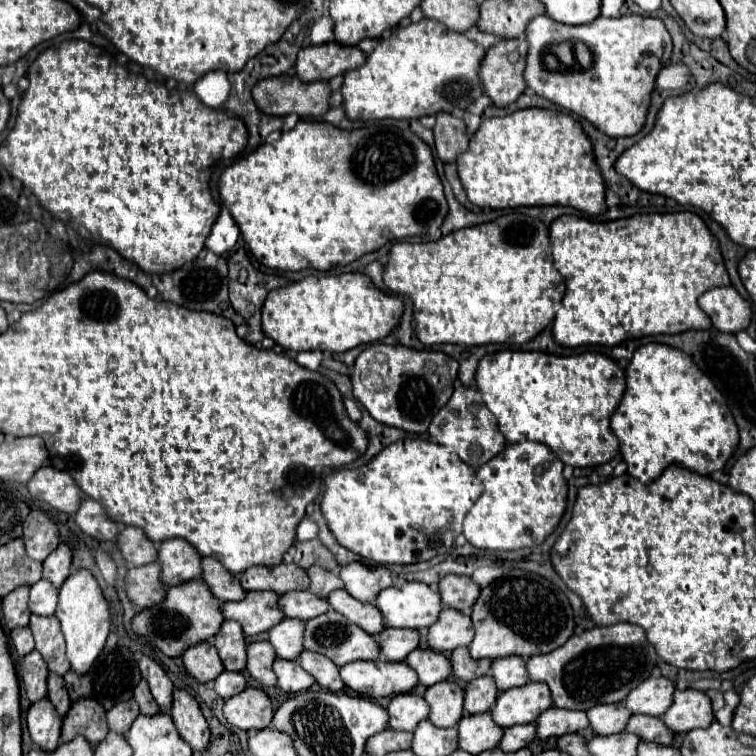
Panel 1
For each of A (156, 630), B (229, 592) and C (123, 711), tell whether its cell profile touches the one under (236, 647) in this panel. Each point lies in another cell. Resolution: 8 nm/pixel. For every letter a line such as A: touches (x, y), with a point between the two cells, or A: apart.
A: touches (218, 630)
B: apart
C: apart

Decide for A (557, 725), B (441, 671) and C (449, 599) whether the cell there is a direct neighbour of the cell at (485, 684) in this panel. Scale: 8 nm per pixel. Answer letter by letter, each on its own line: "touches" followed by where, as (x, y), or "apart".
A: apart
B: apart
C: apart

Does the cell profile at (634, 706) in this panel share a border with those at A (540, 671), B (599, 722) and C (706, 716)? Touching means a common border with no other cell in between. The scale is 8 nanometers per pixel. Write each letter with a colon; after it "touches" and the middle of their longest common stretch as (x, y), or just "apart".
A: touches (635, 687)
B: touches (626, 708)
C: touches (670, 703)

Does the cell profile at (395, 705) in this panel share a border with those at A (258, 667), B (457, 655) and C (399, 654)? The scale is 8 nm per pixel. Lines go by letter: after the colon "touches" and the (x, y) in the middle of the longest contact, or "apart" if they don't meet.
A: apart
B: apart
C: apart

